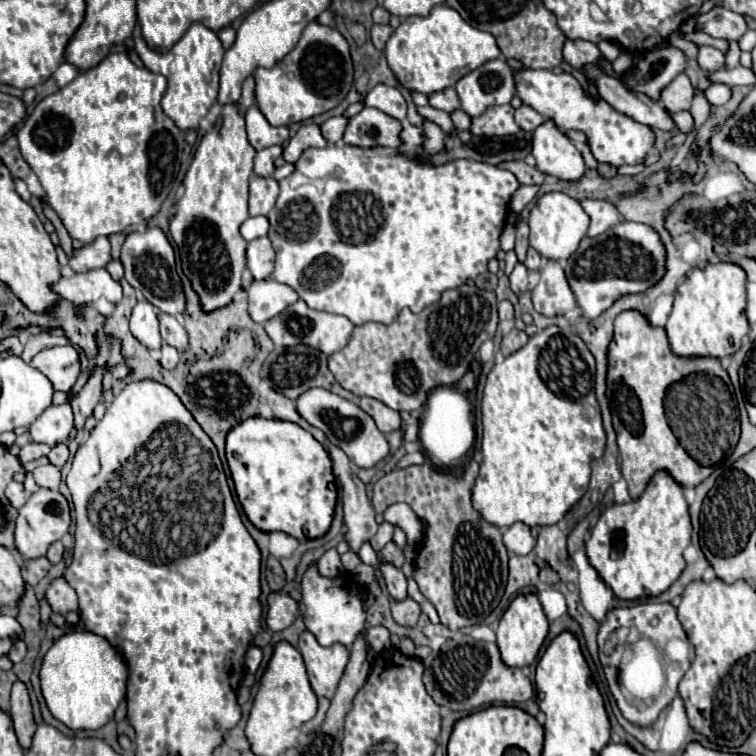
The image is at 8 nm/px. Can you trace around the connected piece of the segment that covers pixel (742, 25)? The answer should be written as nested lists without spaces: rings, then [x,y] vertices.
[[[713,7],[711,11],[707,11],[695,19],[695,29],[711,35],[715,39],[731,41],[731,39],[739,39],[749,27],[747,27],[747,21],[743,15],[723,9],[723,7]]]

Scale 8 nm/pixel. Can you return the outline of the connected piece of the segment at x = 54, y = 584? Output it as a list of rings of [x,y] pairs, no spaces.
[[[57,577],[51,581],[47,589],[47,601],[53,611],[65,615],[69,611],[77,611],[77,593],[75,589],[67,583],[65,577]]]

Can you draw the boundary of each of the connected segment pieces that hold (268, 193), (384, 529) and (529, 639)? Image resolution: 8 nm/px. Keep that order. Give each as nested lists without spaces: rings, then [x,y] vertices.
[[[253,175],[249,181],[249,215],[259,217],[267,215],[275,207],[279,195],[279,185],[273,177]]]
[[[383,521],[383,523],[379,525],[377,535],[375,535],[369,543],[371,543],[371,547],[379,553],[379,551],[381,551],[381,549],[391,541],[391,537],[393,537],[393,525],[389,525],[389,523],[385,523],[385,521]]]
[[[519,595],[509,605],[497,627],[497,647],[501,651],[503,663],[507,667],[517,667],[517,669],[531,665],[539,655],[539,649],[547,637],[547,629],[549,623],[543,613],[543,607],[539,605],[539,599],[535,595]]]

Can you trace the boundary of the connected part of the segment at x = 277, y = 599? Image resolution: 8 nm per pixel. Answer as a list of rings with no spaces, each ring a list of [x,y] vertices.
[[[283,593],[269,595],[269,609],[267,609],[267,625],[271,631],[283,631],[293,625],[295,617],[299,615],[299,603]]]

